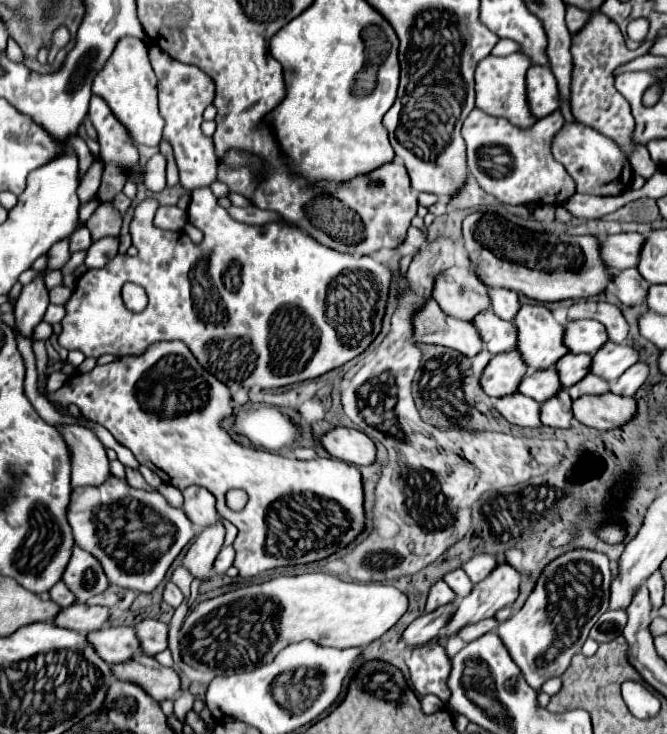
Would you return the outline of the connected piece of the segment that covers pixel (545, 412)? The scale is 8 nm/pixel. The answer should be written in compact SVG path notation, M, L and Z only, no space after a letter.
M563 391L557 397L553 397L547 403L543 403L543 407L541 407L541 421L543 421L543 425L569 429L571 421L575 419L575 417L571 417L571 401L573 399L569 397L569 393Z

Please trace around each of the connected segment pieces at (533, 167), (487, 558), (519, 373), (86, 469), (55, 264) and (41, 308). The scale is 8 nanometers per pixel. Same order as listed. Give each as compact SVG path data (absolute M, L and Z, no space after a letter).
M477 107L463 123L467 143L467 167L479 187L507 205L563 205L575 193L575 181L565 167L553 159L551 141L563 127L561 111L537 119L529 129L519 129L507 119L495 119Z
M481 553L481 555L475 555L471 561L467 561L463 565L463 569L471 577L473 583L479 583L479 581L483 581L483 577L487 577L487 573L491 573L491 569L495 569L495 565L497 565L497 561L493 555Z
M519 351L495 355L487 365L481 385L491 397L507 397L507 393L519 393L519 381L527 375L527 365L519 357Z
M57 425L67 449L71 449L71 485L99 485L107 479L109 461L101 441L81 425Z
M63 239L63 241L59 241L55 247L51 247L47 269L49 269L49 271L61 269L61 267L69 261L69 257L71 257L71 255L69 255L69 241Z
M37 277L29 285L23 287L19 299L15 301L15 329L21 337L33 339L33 331L37 323L41 323L45 311L49 305L47 289L43 285L43 279Z

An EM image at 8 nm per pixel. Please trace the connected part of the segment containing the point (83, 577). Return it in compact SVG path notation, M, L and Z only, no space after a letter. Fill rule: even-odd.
M73 547L71 561L63 573L63 583L75 595L75 603L85 603L91 595L103 593L109 587L99 561L79 547Z

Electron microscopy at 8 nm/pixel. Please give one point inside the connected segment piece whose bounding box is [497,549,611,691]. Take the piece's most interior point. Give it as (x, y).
(573, 592)

